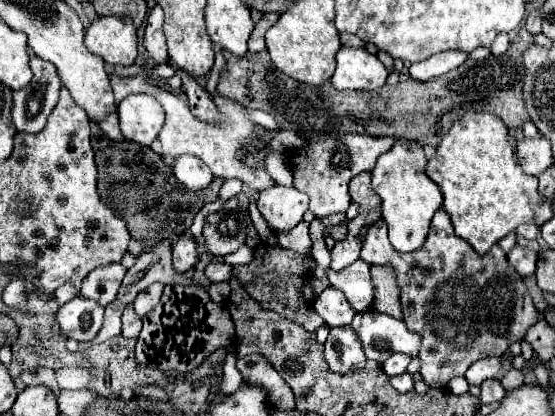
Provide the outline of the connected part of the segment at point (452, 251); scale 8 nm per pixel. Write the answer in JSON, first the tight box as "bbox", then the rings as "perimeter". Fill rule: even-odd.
{"bbox":[361,208,539,388],"perimeter":[[[441,208],[433,220],[427,242],[421,250],[403,254],[393,250],[387,238],[387,224],[379,222],[371,226],[363,238],[361,258],[367,264],[389,264],[397,272],[397,282],[401,288],[401,304],[403,304],[403,320],[411,332],[421,336],[421,342],[439,342],[439,352],[431,348],[419,350],[419,374],[427,386],[445,388],[447,382],[455,376],[463,376],[465,370],[479,358],[503,356],[511,342],[523,340],[523,334],[539,320],[539,312],[533,306],[533,300],[523,284],[523,278],[511,270],[507,264],[505,252],[495,244],[485,256],[479,256],[469,242],[459,238],[453,230],[449,214]]]}

